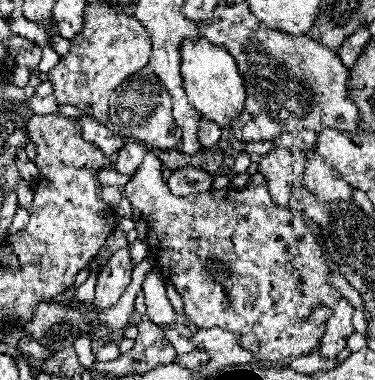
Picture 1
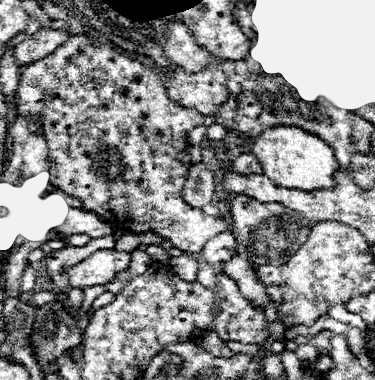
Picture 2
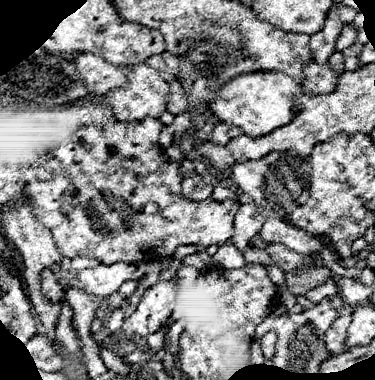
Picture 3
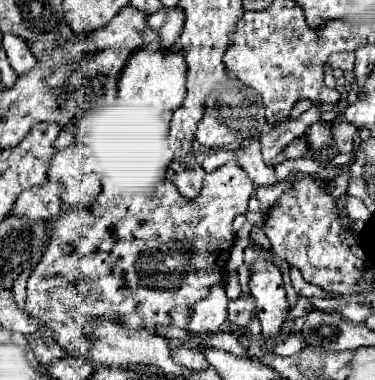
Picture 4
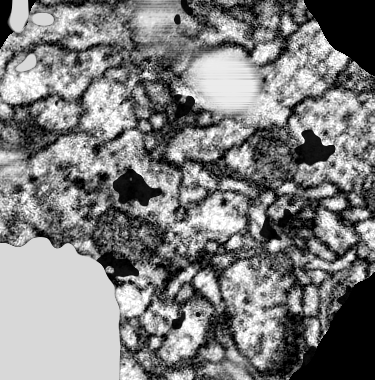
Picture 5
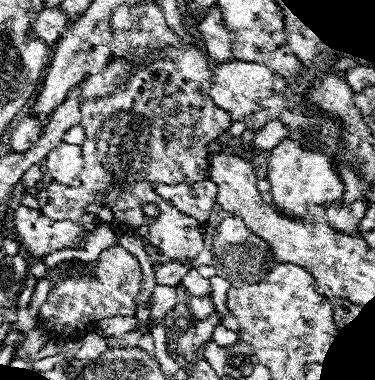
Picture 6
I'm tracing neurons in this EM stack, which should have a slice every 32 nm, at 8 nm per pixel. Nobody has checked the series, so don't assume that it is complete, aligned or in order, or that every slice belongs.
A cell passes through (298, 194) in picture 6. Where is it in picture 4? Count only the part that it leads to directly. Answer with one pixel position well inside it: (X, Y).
(154, 82)

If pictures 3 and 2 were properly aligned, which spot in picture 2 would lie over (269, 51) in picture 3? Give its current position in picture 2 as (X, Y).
(331, 118)

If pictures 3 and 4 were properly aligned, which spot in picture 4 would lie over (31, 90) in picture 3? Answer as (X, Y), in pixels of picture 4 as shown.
(16, 261)

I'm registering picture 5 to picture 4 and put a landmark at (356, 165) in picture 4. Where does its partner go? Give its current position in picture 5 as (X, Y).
(337, 272)

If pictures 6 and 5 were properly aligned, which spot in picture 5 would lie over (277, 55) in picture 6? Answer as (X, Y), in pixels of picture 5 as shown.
(85, 64)

